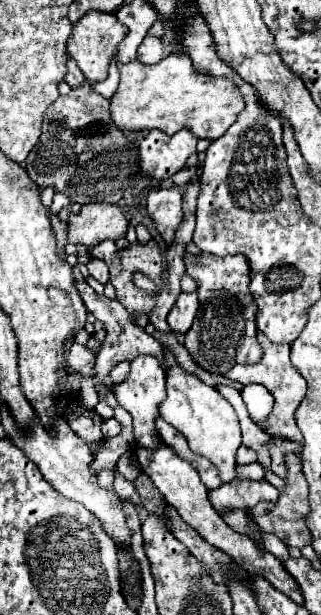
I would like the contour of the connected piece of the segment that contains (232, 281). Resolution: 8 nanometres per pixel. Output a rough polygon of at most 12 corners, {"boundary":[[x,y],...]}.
{"boundary":[[185,254],[197,294],[167,316],[211,374],[257,364],[249,262]]}

